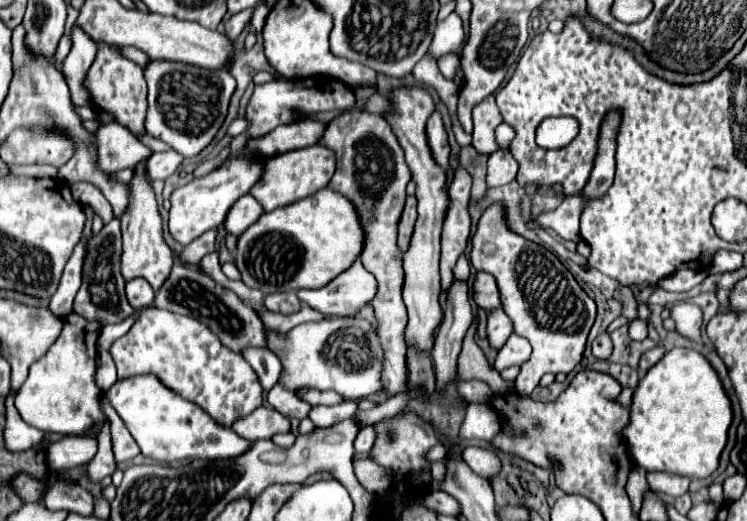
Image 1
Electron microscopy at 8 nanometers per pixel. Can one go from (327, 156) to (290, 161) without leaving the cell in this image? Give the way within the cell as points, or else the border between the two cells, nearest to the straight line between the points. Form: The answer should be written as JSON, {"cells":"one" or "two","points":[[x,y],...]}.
{"cells":"one","points":[[308,156]]}

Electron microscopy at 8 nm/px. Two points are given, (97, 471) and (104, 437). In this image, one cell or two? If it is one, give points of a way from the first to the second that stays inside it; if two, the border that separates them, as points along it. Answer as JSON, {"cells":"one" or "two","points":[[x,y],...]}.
{"cells":"one","points":[[99,456]]}

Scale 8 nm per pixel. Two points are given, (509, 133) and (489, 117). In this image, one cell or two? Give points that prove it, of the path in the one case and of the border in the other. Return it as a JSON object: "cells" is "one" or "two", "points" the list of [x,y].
{"cells":"two","points":[[498,149],[498,144],[495,140],[495,130],[497,129],[497,126],[503,121]]}

